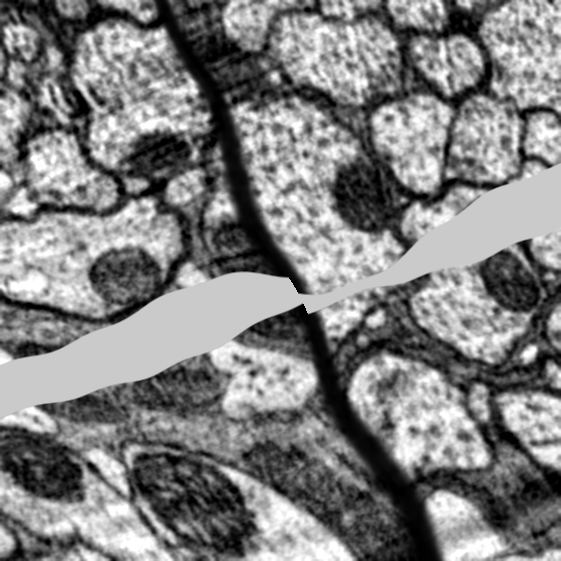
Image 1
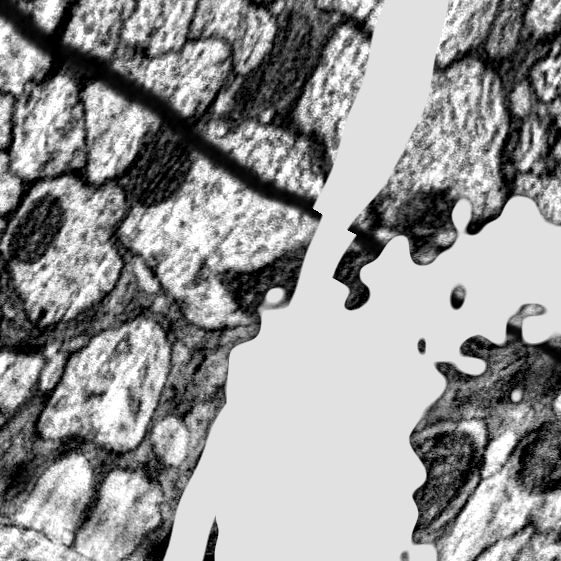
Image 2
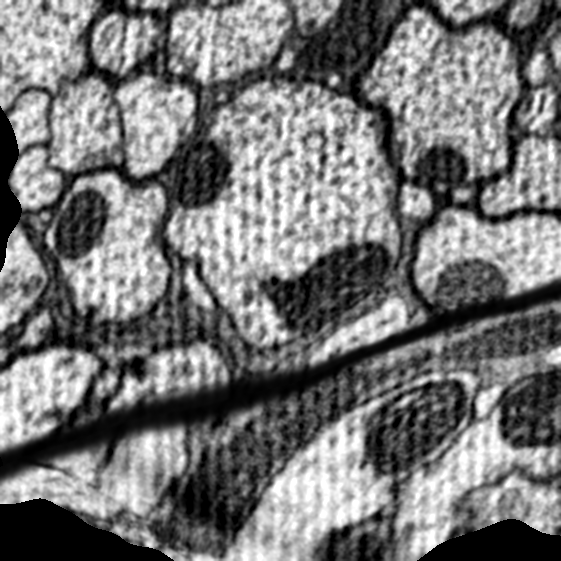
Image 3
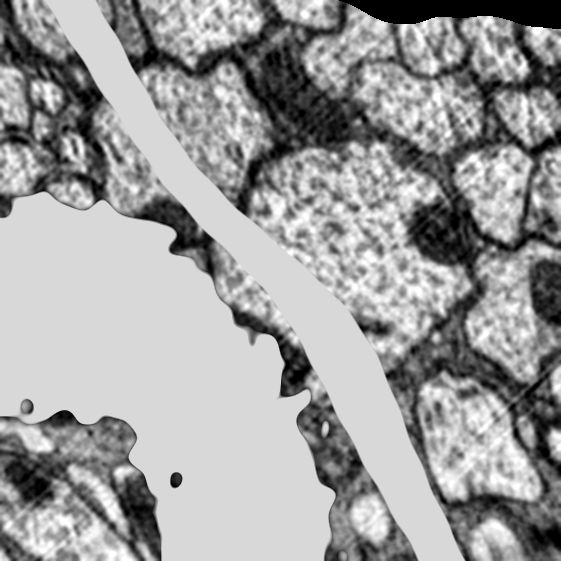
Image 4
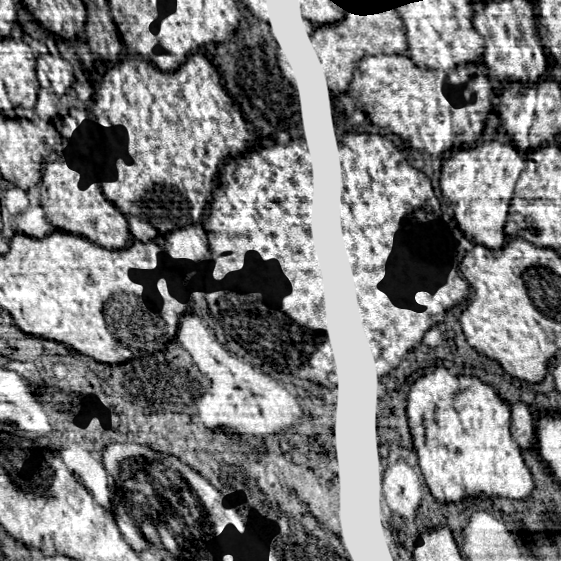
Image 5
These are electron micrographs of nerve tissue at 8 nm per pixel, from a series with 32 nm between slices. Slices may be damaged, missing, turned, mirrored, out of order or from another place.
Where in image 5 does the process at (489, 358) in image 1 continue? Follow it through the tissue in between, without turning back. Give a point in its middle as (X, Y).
(527, 301)

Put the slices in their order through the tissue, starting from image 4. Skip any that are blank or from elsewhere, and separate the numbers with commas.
4, 5, 1, 2, 3

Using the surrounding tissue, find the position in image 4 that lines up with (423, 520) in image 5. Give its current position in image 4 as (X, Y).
(393, 545)

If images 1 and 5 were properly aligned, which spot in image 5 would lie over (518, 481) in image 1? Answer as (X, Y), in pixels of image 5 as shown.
(548, 513)

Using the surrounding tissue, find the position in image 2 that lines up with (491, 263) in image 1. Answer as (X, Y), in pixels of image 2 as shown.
(55, 211)

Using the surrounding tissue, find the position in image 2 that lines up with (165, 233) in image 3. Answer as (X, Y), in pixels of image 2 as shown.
(120, 232)

